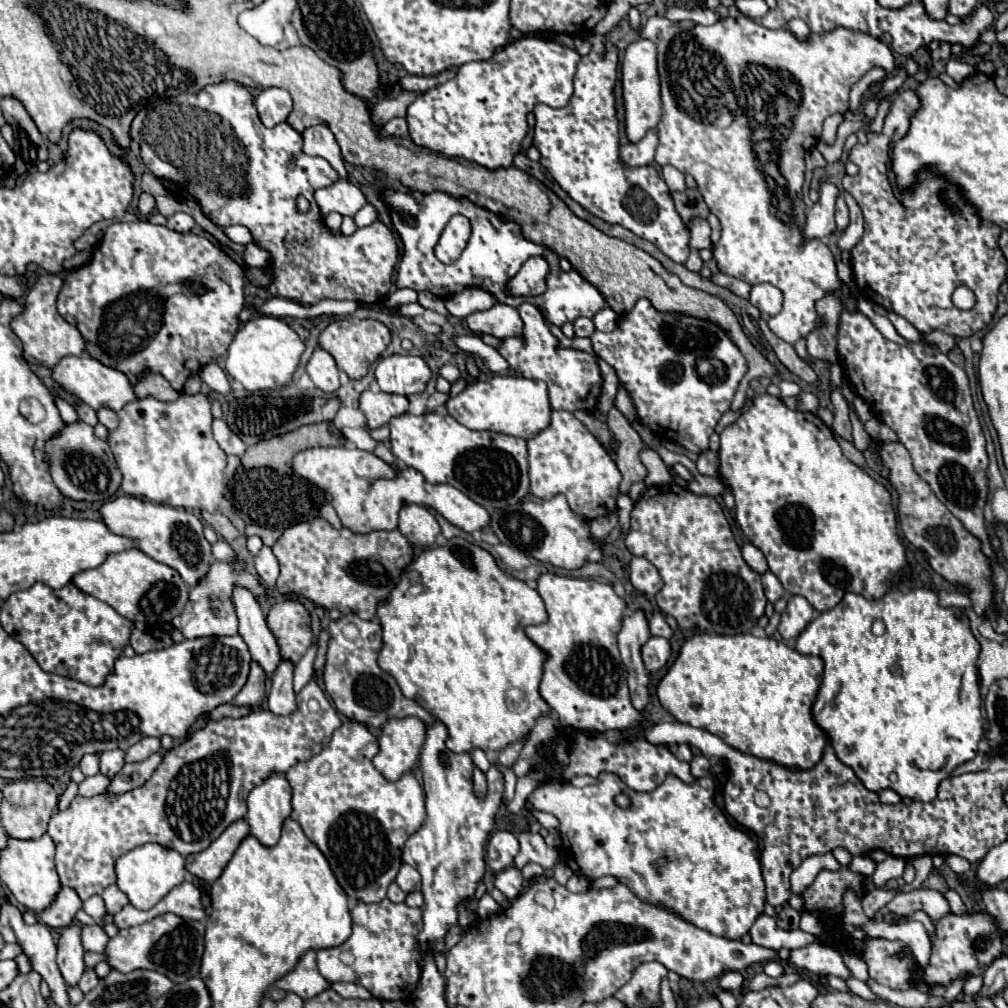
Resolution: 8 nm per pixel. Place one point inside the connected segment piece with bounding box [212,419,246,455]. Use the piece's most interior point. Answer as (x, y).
(229, 443)

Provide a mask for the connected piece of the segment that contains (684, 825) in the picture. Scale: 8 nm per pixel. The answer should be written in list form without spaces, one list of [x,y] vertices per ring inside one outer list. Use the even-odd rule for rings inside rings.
[[[602,773],[598,777],[598,783],[596,785],[588,785],[588,787],[582,787],[582,789],[578,789],[578,787],[574,787],[570,783],[564,783],[564,781],[544,783],[544,785],[540,785],[528,797],[528,801],[532,803],[534,809],[546,811],[546,813],[552,813],[554,817],[558,817],[558,821],[560,821],[560,837],[562,837],[562,855],[564,855],[566,865],[576,875],[584,875],[590,881],[594,881],[598,877],[604,877],[604,875],[612,875],[620,883],[624,883],[642,901],[652,903],[652,905],[666,905],[666,907],[674,909],[676,913],[680,913],[688,923],[692,923],[692,925],[696,925],[696,927],[700,927],[704,931],[710,931],[712,935],[726,937],[726,939],[740,939],[742,935],[746,935],[750,931],[750,927],[756,921],[756,917],[764,911],[764,899],[766,899],[766,895],[764,895],[764,883],[762,883],[762,871],[760,871],[760,851],[758,851],[758,845],[752,841],[750,833],[744,831],[744,829],[740,829],[740,827],[736,827],[736,825],[732,825],[728,821],[728,817],[714,805],[712,793],[714,793],[714,785],[712,785],[712,779],[710,777],[702,777],[702,779],[696,779],[692,785],[686,785],[678,777],[668,775],[664,779],[664,783],[660,787],[656,787],[652,793],[636,793],[626,783],[622,783],[620,777],[616,777],[614,773]],[[618,793],[628,795],[630,807],[618,807],[616,805],[614,799],[616,799]]]

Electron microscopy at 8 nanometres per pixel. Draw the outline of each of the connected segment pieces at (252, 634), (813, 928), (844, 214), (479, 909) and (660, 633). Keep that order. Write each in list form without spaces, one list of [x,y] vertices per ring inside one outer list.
[[[236,587],[234,607],[238,613],[238,621],[240,621],[240,635],[250,647],[252,659],[260,663],[266,677],[272,677],[282,659],[278,653],[278,643],[274,635],[270,633],[270,629],[266,627],[266,617],[262,613],[260,603],[254,599],[254,595],[248,589]]]
[[[812,913],[802,915],[800,929],[806,931],[806,933],[812,933],[812,935],[824,935],[824,931],[826,931],[824,925],[822,925],[822,919],[818,915],[812,915]]]
[[[840,196],[836,201],[836,225],[838,229],[846,229],[846,225],[850,222],[849,208],[842,196]]]
[[[484,893],[478,901],[476,901],[476,913],[480,915],[480,919],[490,919],[492,915],[496,915],[500,911],[500,905],[490,897],[490,893]]]
[[[654,611],[652,619],[650,619],[650,633],[654,637],[664,637],[664,639],[672,637],[672,629],[668,627],[668,623],[664,621],[664,615],[660,611]]]

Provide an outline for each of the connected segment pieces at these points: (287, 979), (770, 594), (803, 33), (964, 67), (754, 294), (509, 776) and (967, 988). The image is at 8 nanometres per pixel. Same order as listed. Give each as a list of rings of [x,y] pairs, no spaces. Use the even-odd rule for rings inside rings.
[[[306,951],[302,955],[302,959],[298,961],[296,969],[290,971],[288,975],[284,975],[282,979],[278,979],[276,987],[284,989],[284,991],[292,991],[298,997],[302,997],[304,1001],[308,1001],[308,999],[316,997],[318,993],[330,989],[330,983],[318,973],[316,951]]]
[[[766,571],[762,575],[762,585],[764,585],[764,593],[766,593],[766,599],[770,603],[776,603],[780,597],[786,597],[786,591],[782,587],[782,583],[776,579],[776,575],[772,575],[770,571]]]
[[[790,19],[788,25],[786,25],[786,29],[792,31],[792,35],[796,35],[798,39],[808,39],[808,35],[812,33],[810,27],[802,19]]]
[[[948,59],[946,63],[946,73],[956,81],[956,83],[962,83],[968,75],[974,73],[974,67],[966,61],[960,61],[960,59]]]
[[[760,283],[760,285],[752,287],[748,301],[754,307],[758,307],[764,315],[774,317],[782,309],[782,291],[776,289],[774,285],[770,285],[770,283]]]
[[[498,765],[498,769],[501,773],[503,773],[502,775],[504,775],[504,787],[505,787],[504,796],[507,799],[511,800],[515,795],[517,777],[513,773],[513,771],[507,767]]]
[[[970,977],[970,979],[966,979],[966,983],[962,987],[962,995],[964,997],[976,995],[980,991],[980,987],[982,987],[982,977]]]

